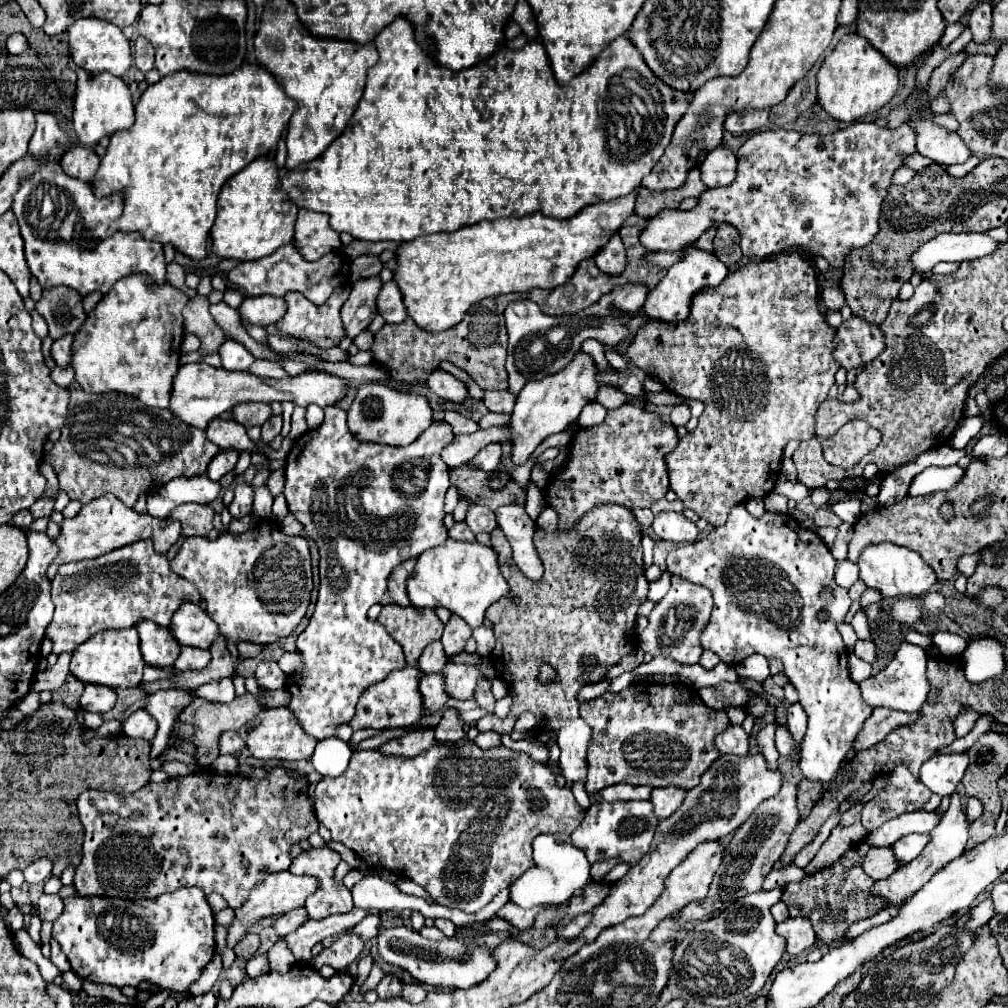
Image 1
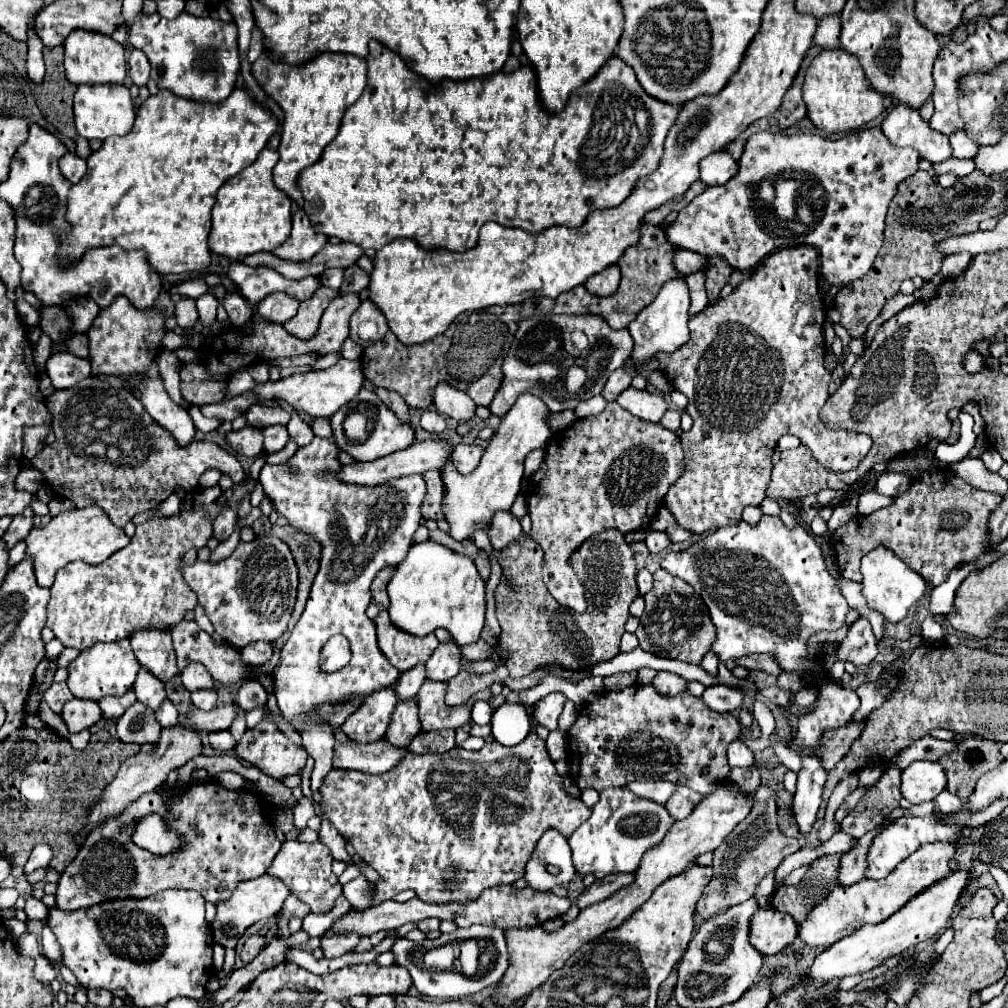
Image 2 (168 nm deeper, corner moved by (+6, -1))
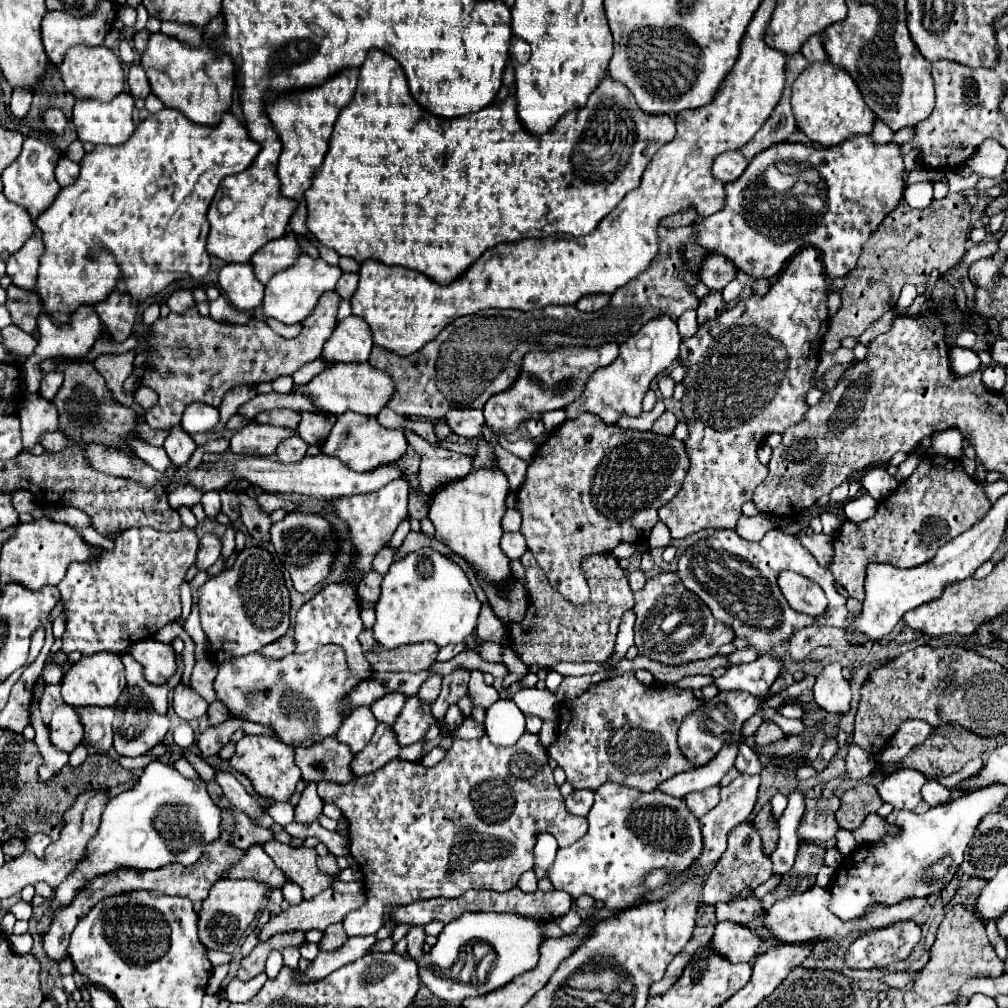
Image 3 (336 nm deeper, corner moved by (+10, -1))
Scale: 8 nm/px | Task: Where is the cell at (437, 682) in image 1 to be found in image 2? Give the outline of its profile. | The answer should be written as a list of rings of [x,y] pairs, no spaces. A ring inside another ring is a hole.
[[[413,697],[413,701],[399,701],[393,713],[393,721],[385,733],[387,741],[397,747],[407,747],[417,733],[421,733],[421,723],[417,717],[417,699]]]

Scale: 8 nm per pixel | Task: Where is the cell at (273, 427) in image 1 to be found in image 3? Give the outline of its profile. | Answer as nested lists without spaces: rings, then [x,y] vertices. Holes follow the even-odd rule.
[[[291,437],[277,447],[277,457],[281,463],[297,463],[301,461],[301,457],[307,455],[307,447],[309,445],[301,437]]]

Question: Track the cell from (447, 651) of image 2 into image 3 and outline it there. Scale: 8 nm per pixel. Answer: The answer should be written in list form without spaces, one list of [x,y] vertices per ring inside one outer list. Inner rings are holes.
[[[431,675],[419,689],[417,697],[421,701],[425,701],[427,705],[431,705],[435,699],[437,699],[437,693],[441,691],[441,675]]]

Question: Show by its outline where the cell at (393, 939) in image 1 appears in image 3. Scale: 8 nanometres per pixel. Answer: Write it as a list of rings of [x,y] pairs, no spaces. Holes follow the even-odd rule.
[[[465,913],[465,915],[457,917],[457,921],[451,921],[445,925],[437,937],[437,943],[431,949],[431,953],[425,953],[423,963],[419,967],[419,975],[431,993],[435,993],[437,997],[441,997],[449,1003],[463,1001],[467,997],[487,995],[537,965],[539,947],[545,941],[543,927],[545,927],[545,923],[537,923],[531,917],[521,917],[517,913]],[[471,939],[483,941],[483,943],[491,945],[495,951],[493,967],[487,973],[487,981],[483,985],[459,983],[459,981],[451,979],[451,967],[459,957],[457,951],[461,951],[461,947],[465,947]]]

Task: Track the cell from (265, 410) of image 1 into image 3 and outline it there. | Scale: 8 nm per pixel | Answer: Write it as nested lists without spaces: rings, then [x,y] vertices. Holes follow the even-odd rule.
[[[271,409],[271,413],[263,411],[255,417],[257,423],[271,423],[277,427],[289,427],[289,429],[297,429],[299,421],[301,421],[301,413],[293,411],[293,409]]]

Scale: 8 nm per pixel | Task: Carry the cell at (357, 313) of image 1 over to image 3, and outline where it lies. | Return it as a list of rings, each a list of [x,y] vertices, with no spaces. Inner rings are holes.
[[[337,291],[323,293],[323,297],[317,303],[315,313],[303,323],[303,329],[295,339],[285,339],[273,333],[273,329],[267,323],[255,321],[255,319],[251,319],[247,325],[217,323],[211,317],[201,317],[195,305],[187,309],[187,313],[169,313],[167,319],[157,319],[145,335],[149,357],[145,361],[147,371],[143,379],[139,381],[139,387],[153,389],[159,395],[159,399],[179,399],[185,405],[205,403],[211,407],[219,407],[223,401],[223,395],[237,385],[259,385],[263,381],[275,381],[277,377],[293,375],[301,365],[319,359],[323,353],[325,341],[331,337],[337,325],[335,315],[337,315],[339,301],[341,297],[337,295]]]

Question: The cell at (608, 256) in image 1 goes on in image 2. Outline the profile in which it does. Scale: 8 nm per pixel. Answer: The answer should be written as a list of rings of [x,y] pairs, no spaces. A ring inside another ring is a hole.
[[[609,265],[609,269],[603,269],[601,273],[589,277],[589,281],[585,281],[585,287],[589,293],[605,297],[605,295],[611,295],[619,287],[619,279],[621,279],[619,267]]]

